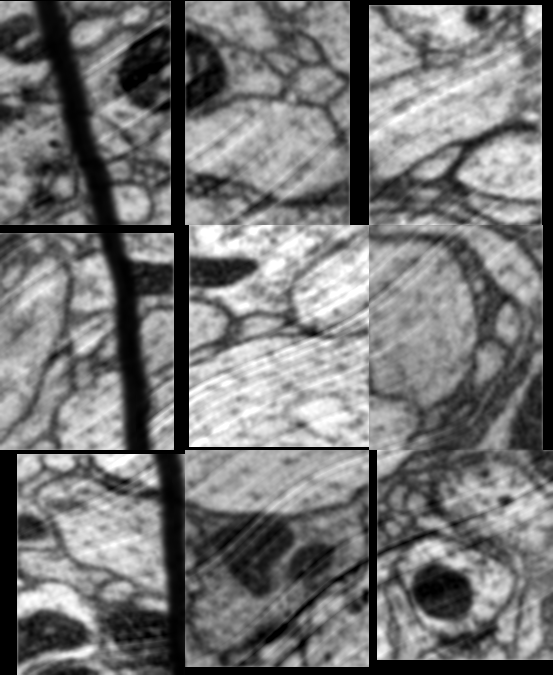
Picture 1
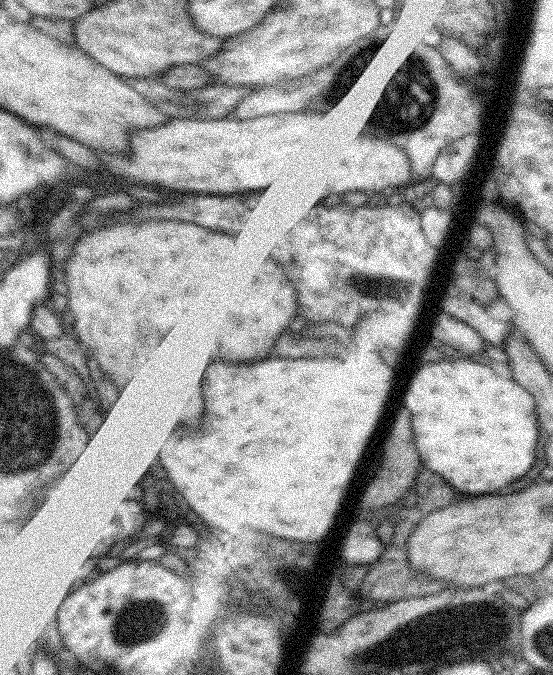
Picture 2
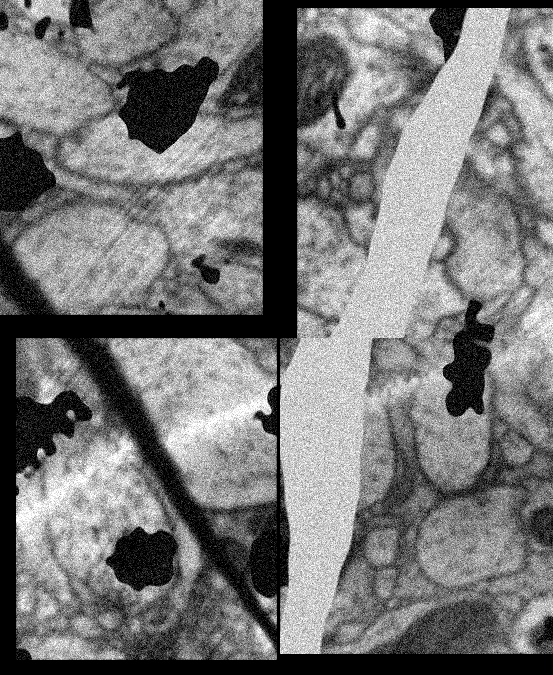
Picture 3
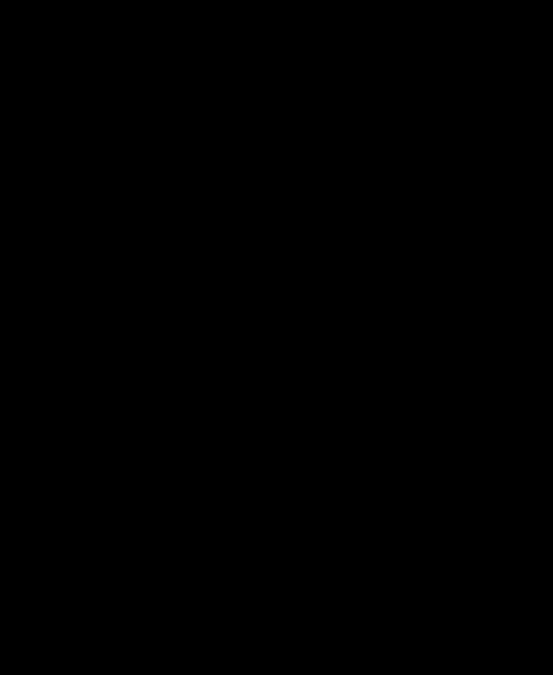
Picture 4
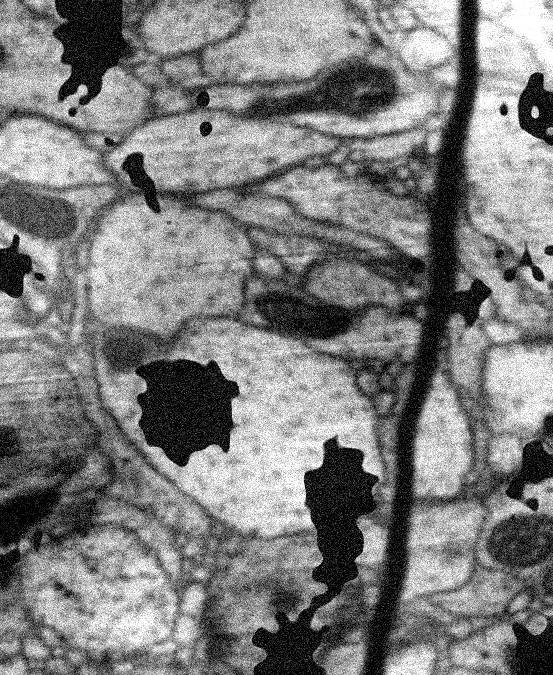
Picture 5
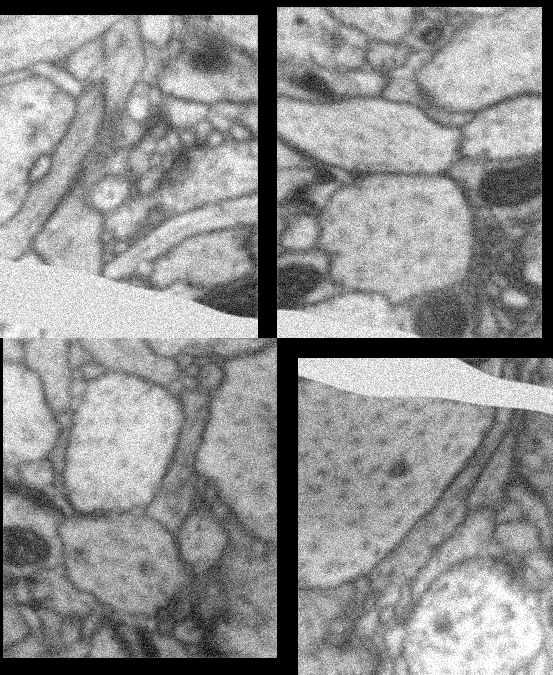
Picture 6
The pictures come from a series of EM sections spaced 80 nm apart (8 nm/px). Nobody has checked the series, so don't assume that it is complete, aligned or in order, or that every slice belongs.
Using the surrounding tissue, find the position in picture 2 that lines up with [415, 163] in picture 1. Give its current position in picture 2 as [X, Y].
[90, 151]

